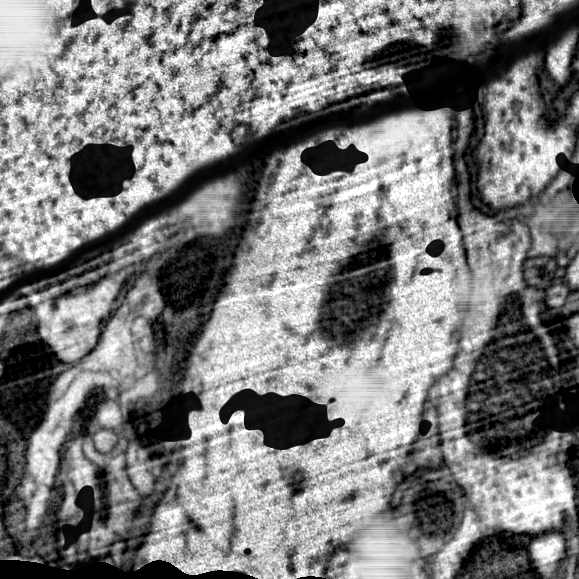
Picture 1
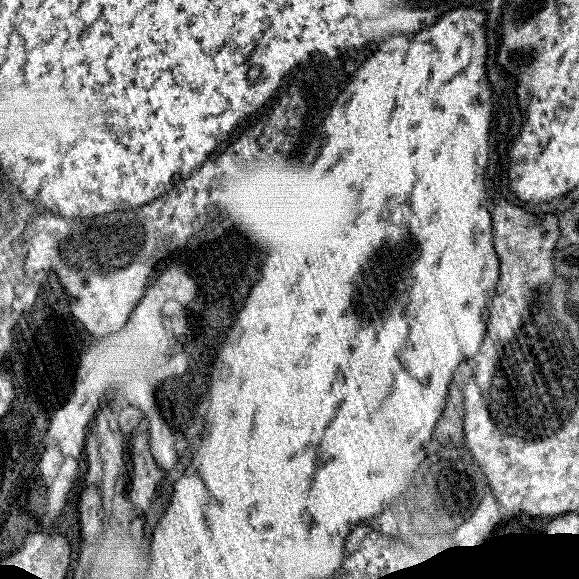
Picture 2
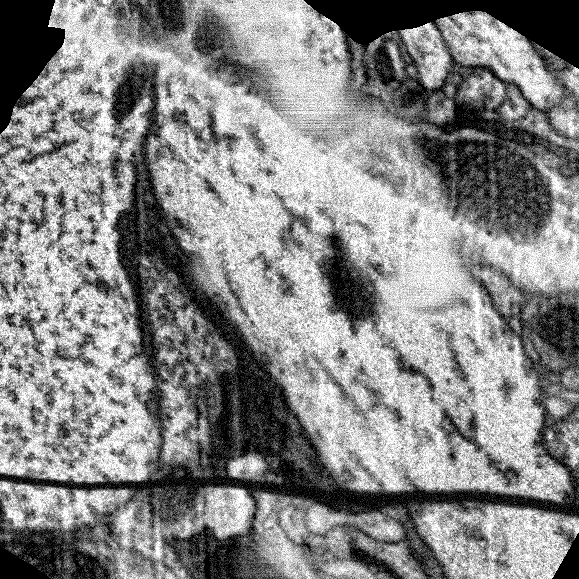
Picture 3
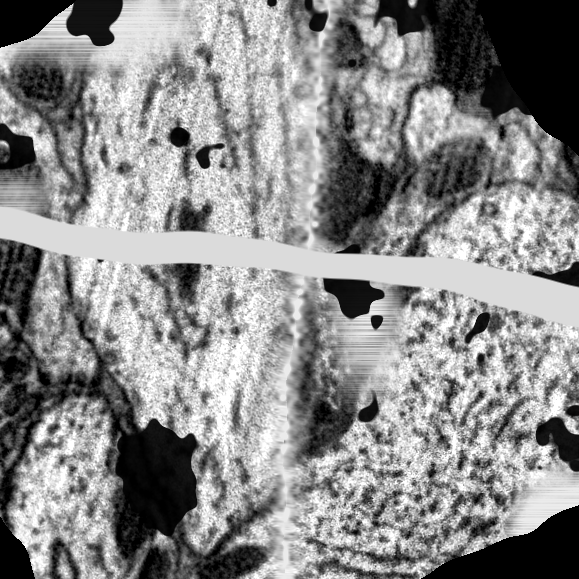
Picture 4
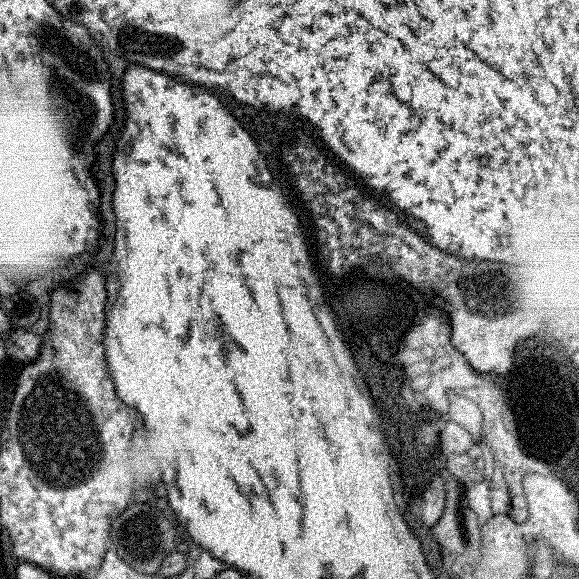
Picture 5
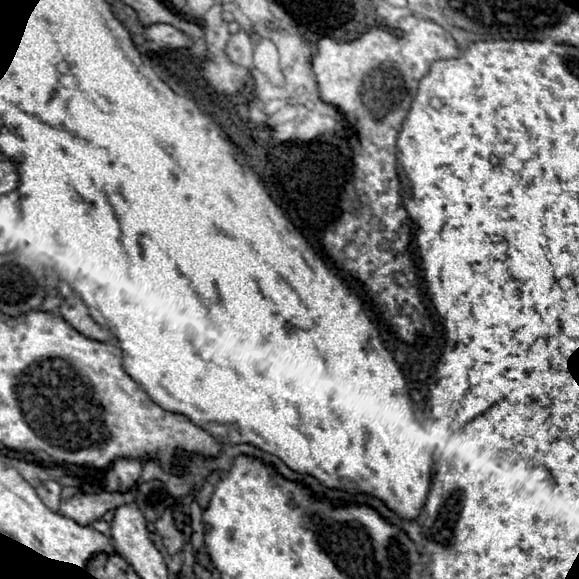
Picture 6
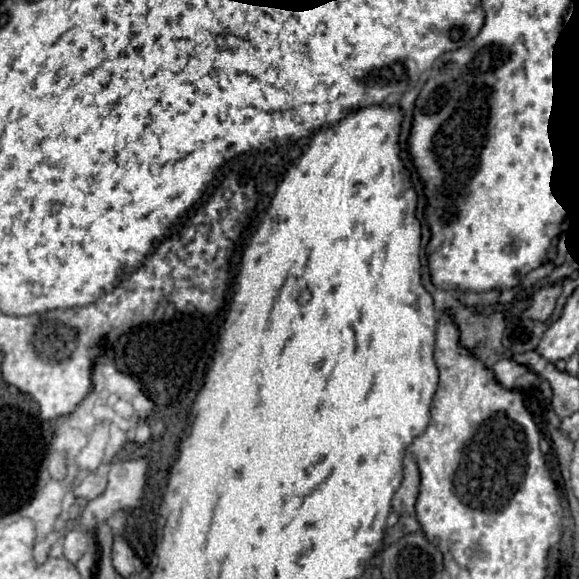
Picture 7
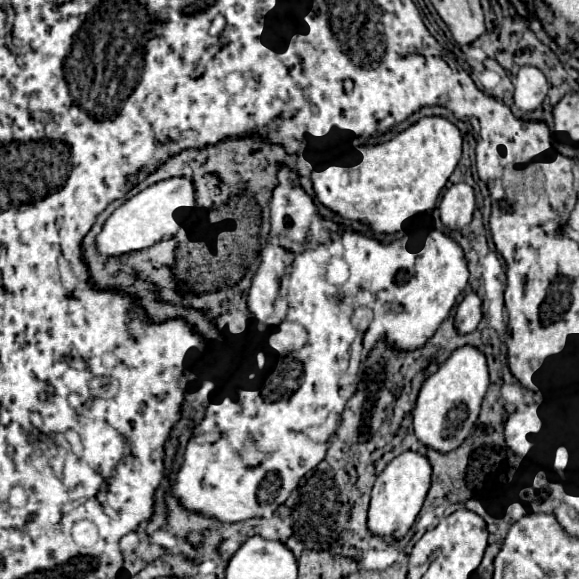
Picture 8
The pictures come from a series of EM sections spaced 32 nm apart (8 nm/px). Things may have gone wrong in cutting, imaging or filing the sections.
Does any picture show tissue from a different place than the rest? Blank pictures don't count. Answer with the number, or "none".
8

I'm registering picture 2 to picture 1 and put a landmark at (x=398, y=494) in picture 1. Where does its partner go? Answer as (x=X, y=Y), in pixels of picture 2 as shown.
(x=419, y=473)

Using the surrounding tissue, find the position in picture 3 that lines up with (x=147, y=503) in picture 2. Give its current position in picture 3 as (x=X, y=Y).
(x=420, y=571)

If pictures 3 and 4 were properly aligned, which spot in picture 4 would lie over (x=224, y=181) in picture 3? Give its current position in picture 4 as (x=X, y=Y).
(x=221, y=423)

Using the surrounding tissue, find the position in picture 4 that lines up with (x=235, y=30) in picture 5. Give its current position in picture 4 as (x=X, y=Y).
(x=311, y=536)

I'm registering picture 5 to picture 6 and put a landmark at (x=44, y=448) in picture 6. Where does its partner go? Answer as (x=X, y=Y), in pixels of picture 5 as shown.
(x=12, y=430)

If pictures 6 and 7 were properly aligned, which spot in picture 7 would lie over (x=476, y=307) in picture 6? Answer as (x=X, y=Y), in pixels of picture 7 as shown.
(x=187, y=148)

